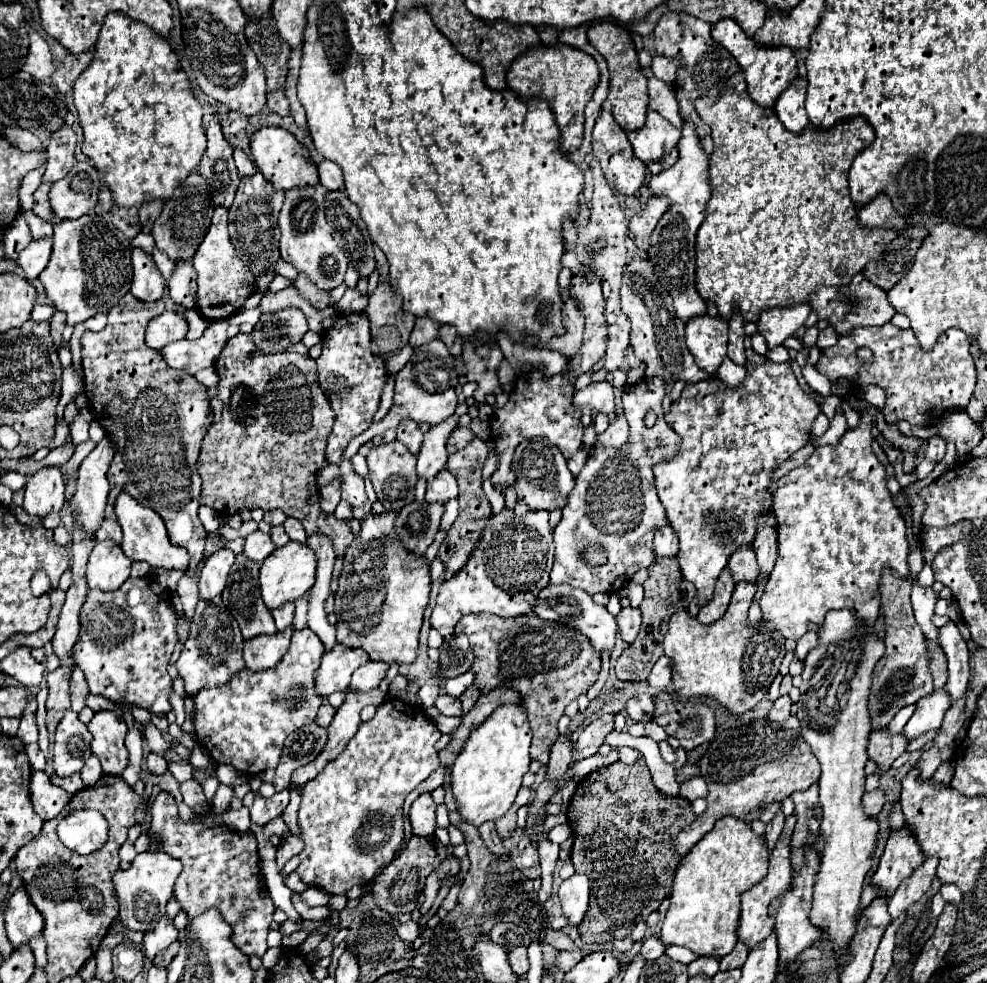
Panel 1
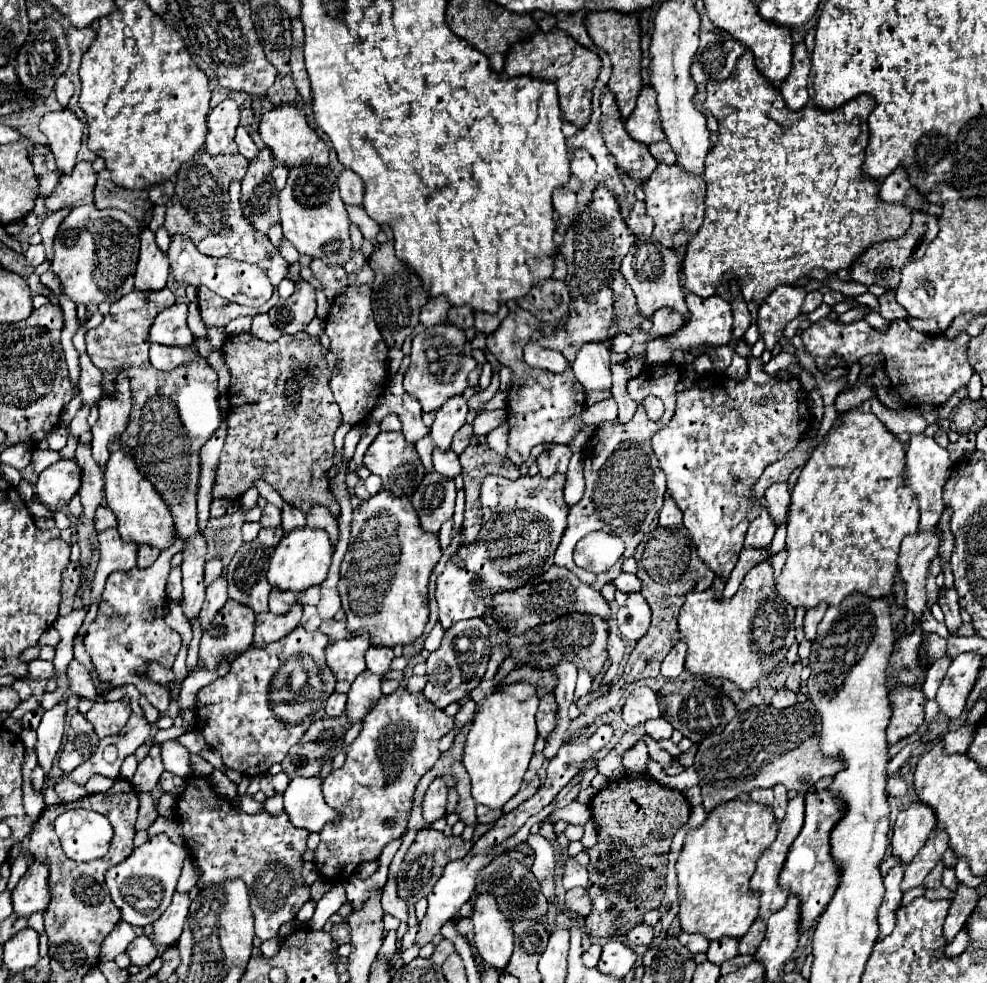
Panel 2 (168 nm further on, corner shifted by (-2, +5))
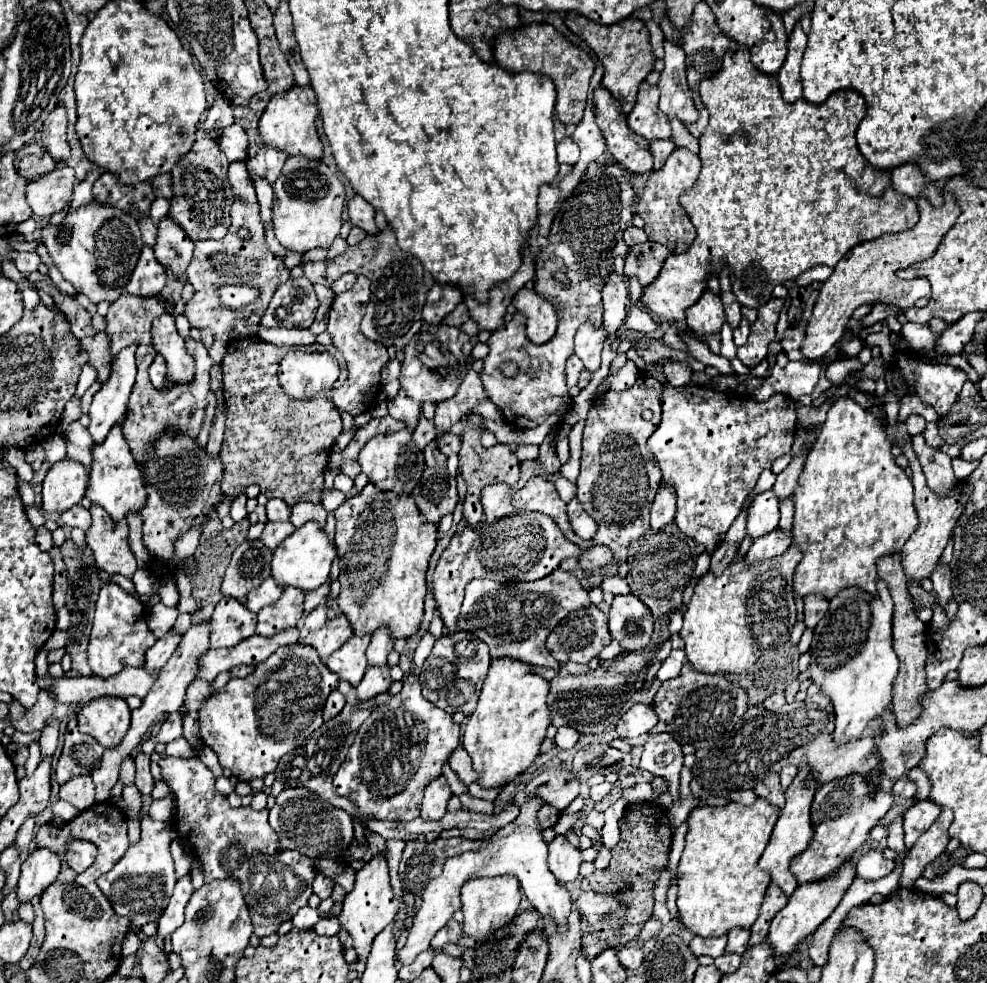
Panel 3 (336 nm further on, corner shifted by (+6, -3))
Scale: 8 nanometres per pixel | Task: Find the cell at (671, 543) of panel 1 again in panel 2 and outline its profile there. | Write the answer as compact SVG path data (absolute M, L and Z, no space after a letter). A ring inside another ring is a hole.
M666 498L660 510L660 526L662 528L680 528L682 526L682 512L670 498Z

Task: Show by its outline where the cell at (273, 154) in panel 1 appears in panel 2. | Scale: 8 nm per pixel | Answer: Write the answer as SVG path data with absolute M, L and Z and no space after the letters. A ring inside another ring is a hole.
M280 106L262 116L260 122L260 138L270 148L274 164L296 168L304 164L326 166L328 164L328 146L316 136L316 132L308 126L304 110L296 106Z

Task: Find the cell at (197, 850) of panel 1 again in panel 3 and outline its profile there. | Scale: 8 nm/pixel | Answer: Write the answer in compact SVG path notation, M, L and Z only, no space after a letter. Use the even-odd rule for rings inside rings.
M162 756L158 762L162 778L174 794L176 801L176 814L174 824L180 834L186 834L186 840L196 850L196 856L204 862L204 876L206 882L212 882L216 878L234 878L240 882L250 918L254 924L254 934L260 938L278 932L280 924L290 920L302 906L308 904L308 898L312 896L312 882L316 878L316 862L302 856L294 850L282 850L280 840L276 832L268 824L268 810L252 810L248 808L232 808L224 794L216 792L214 788L214 774L202 764L202 760L196 758L174 758L174 756Z

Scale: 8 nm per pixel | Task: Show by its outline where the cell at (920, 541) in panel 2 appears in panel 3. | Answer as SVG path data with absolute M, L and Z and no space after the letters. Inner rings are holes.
M902 422L900 424L900 432L896 432L896 436L892 438L892 442L896 446L902 448L902 454L910 460L910 468L912 468L912 484L914 484L914 506L916 506L916 512L918 512L918 518L920 518L920 524L916 528L916 532L910 536L910 540L904 544L902 548L902 566L904 566L904 572L908 578L914 578L916 582L920 582L922 578L928 578L932 568L938 564L950 536L952 536L952 528L956 526L958 518L962 516L962 510L964 510L964 504L968 502L966 498L966 484L964 482L956 482L948 494L940 496L936 492L932 492L928 486L926 486L926 480L924 480L924 472L918 464L918 458L912 450L910 444L906 444L906 438L910 438L908 430L906 430L906 424Z

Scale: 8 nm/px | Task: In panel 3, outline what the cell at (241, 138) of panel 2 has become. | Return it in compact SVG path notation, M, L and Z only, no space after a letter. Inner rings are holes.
M232 124L220 132L220 150L226 154L230 162L234 160L244 160L246 158L246 148L248 148L248 136L240 124Z

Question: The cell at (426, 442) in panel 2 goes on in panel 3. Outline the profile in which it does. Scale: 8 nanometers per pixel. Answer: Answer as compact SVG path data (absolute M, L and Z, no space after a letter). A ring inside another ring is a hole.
M420 412L420 420L418 420L418 424L416 424L416 428L414 428L414 442L418 444L418 448L422 450L428 442L432 442L436 438L436 432L434 432L434 428L432 428L432 420L428 420L426 416L424 416L424 412Z

